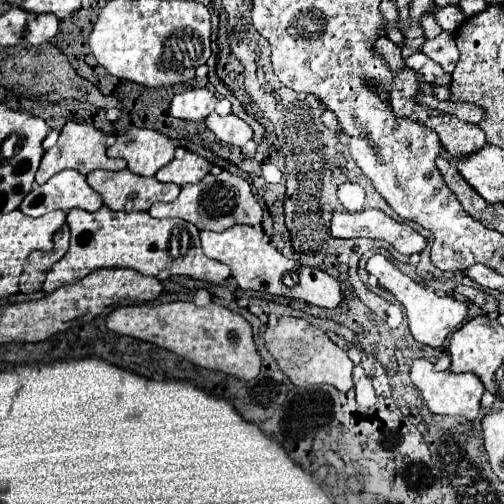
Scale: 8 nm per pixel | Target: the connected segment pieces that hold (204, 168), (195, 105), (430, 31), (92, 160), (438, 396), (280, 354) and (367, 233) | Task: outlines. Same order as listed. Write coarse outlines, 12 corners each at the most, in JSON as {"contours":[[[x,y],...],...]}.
{"contours":[[[195,152],[161,168],[159,182],[195,184],[209,172],[209,162]],[[187,88],[171,100],[171,116],[205,120],[217,104],[207,88]],[[431,14],[421,16],[423,36],[435,38],[443,32]],[[69,120],[43,154],[35,180],[75,168],[123,170],[107,156],[107,134],[89,122]],[[411,364],[411,382],[435,414],[475,420],[483,382],[473,372]],[[281,316],[265,348],[295,386],[353,386],[353,362],[323,330]],[[379,208],[333,212],[335,238],[381,238],[401,254],[427,240]]]}

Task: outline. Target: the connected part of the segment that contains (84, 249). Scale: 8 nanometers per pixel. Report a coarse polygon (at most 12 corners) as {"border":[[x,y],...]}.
{"border":[[103,206],[67,214],[47,294],[99,268],[221,284],[195,224]]}

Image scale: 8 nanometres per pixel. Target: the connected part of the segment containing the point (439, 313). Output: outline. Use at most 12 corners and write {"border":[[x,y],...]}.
{"border":[[383,254],[367,260],[407,312],[413,338],[441,346],[467,304],[403,274]]}

